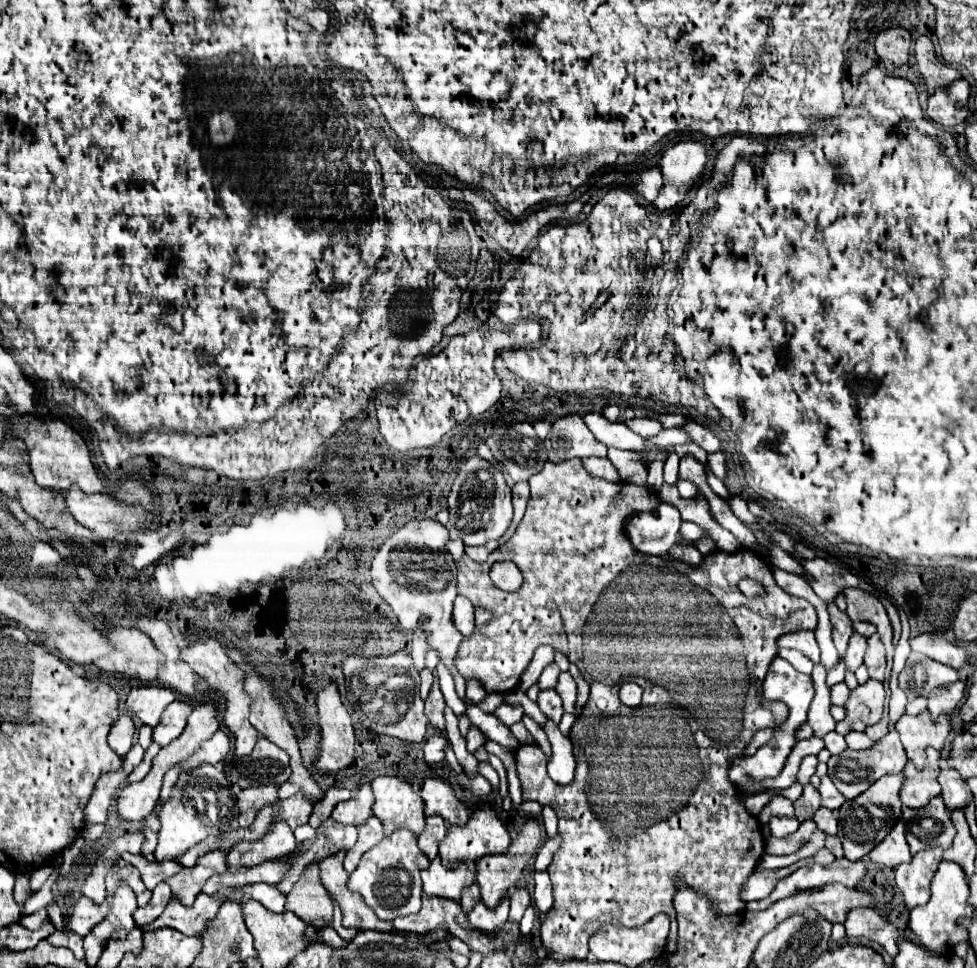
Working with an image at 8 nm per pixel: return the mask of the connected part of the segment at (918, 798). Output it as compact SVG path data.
M929 749L927 751L927 765L925 769L917 771L915 765L911 761L907 761L905 765L905 783L901 787L901 801L905 807L925 807L925 803L929 803L929 799L933 799L935 795L941 793L941 785L937 783L937 775L939 775L939 751Z

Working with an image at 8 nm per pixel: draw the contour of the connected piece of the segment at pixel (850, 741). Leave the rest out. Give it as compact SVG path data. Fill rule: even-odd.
M852 731L849 735L846 735L847 747L853 750L864 750L871 748L874 745L874 741L861 732Z

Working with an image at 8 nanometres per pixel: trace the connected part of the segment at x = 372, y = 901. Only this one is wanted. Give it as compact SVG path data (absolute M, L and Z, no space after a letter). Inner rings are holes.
M401 829L393 835L381 839L375 847L371 847L359 861L357 869L349 875L349 891L357 891L363 895L365 903L385 921L393 921L393 915L399 913L415 913L419 895L419 871L429 865L427 857L417 847L417 839L411 831ZM409 883L409 885L407 885ZM413 887L413 891L411 891Z

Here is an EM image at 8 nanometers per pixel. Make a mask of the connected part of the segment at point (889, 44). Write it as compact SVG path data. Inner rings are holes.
M901 27L881 31L875 41L875 51L889 71L895 71L897 67L907 63L909 47L911 47L911 35L907 29Z

